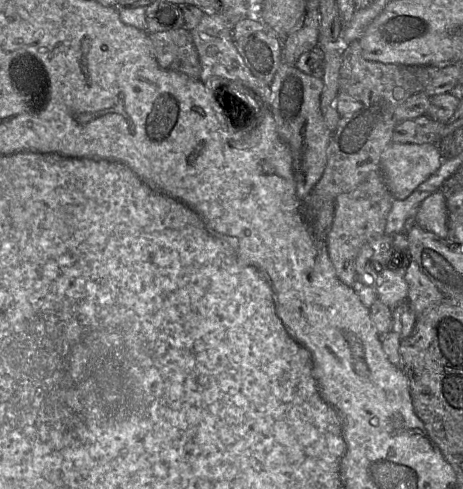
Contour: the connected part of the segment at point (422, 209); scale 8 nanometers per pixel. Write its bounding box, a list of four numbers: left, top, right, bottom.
[416,192,447,239]

